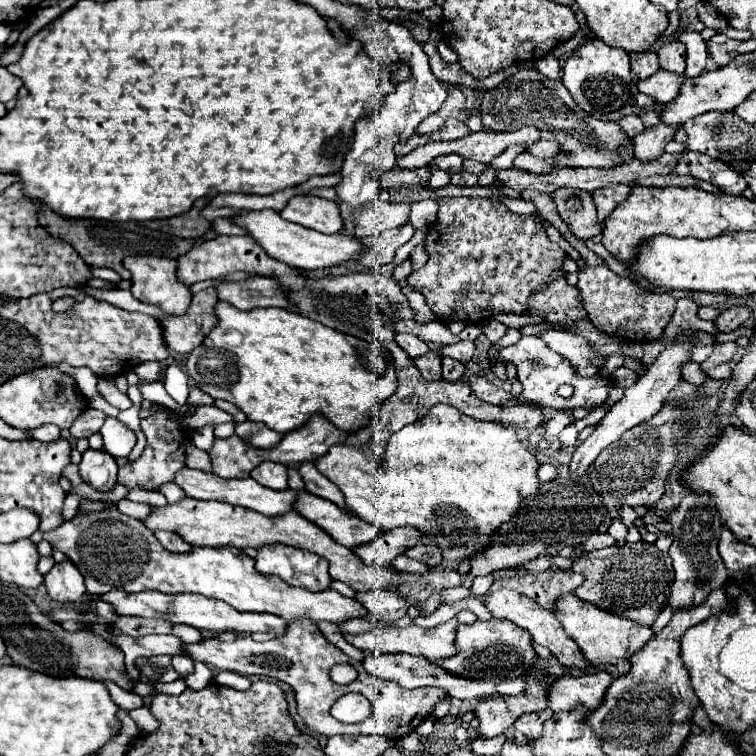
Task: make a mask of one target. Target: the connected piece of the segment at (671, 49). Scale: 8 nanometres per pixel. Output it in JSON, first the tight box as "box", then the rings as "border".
{"box":[657,41,685,73],"border":[[[681,41],[665,43],[657,51],[657,55],[659,55],[661,69],[675,71],[675,73],[683,73],[685,71],[685,45]]]}

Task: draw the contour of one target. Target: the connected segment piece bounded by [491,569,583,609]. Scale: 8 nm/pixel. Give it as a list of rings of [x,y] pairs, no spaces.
[[[547,569],[539,575],[523,575],[513,579],[499,579],[491,585],[491,589],[497,589],[501,585],[513,585],[513,589],[519,589],[523,595],[535,599],[541,607],[551,609],[555,599],[567,591],[573,591],[583,583],[583,575],[575,571],[553,571]]]

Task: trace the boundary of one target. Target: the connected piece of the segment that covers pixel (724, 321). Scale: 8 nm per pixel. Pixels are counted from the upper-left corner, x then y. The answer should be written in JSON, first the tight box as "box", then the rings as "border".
{"box":[715,305,753,331],"border":[[[733,305],[727,311],[721,311],[721,315],[715,319],[715,325],[719,327],[719,331],[733,331],[737,327],[741,327],[749,317],[753,315],[753,309],[747,305]]]}

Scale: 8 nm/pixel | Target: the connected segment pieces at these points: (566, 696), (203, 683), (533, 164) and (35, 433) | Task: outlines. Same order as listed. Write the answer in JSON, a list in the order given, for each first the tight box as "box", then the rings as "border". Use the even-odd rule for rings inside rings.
[{"box":[547,671,613,711],"border":[[[605,671],[587,673],[581,677],[571,677],[569,673],[561,675],[561,679],[553,681],[547,705],[549,709],[557,711],[571,711],[573,707],[587,707],[589,711],[595,711],[595,707],[601,705],[601,699],[605,695],[605,689],[613,677]]]},{"box":[185,659,213,689],"border":[[[193,659],[193,663],[195,663],[195,671],[191,673],[191,677],[185,679],[185,683],[191,689],[203,689],[203,687],[207,687],[211,683],[213,673],[211,673],[211,669],[205,663],[201,663],[197,659]]]},{"box":[513,152,555,173],"border":[[[523,152],[515,157],[513,167],[531,173],[549,173],[551,167],[553,167],[553,163],[555,163],[555,159],[547,159],[545,161],[545,159],[540,159],[535,157],[535,155]]]},{"box":[31,425,61,441],"border":[[[45,425],[45,427],[37,427],[31,431],[31,437],[37,441],[55,441],[57,437],[61,437],[61,431],[55,425]]]}]

